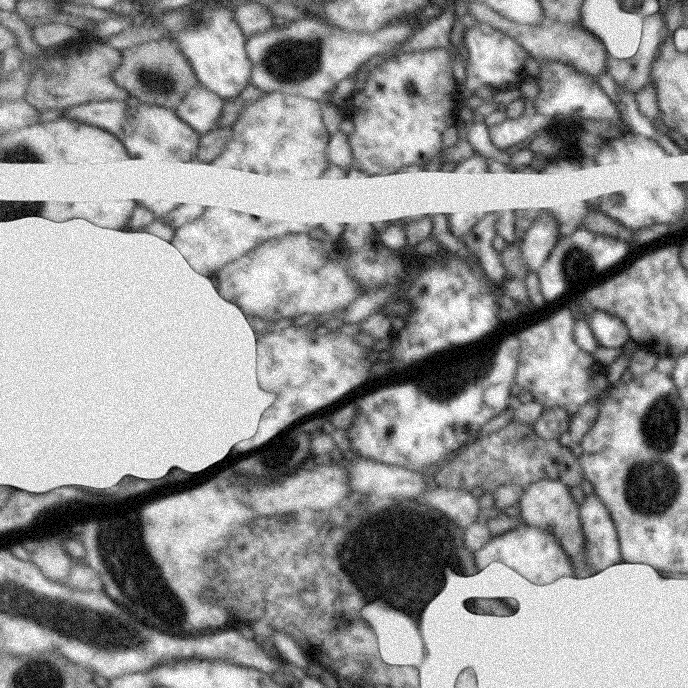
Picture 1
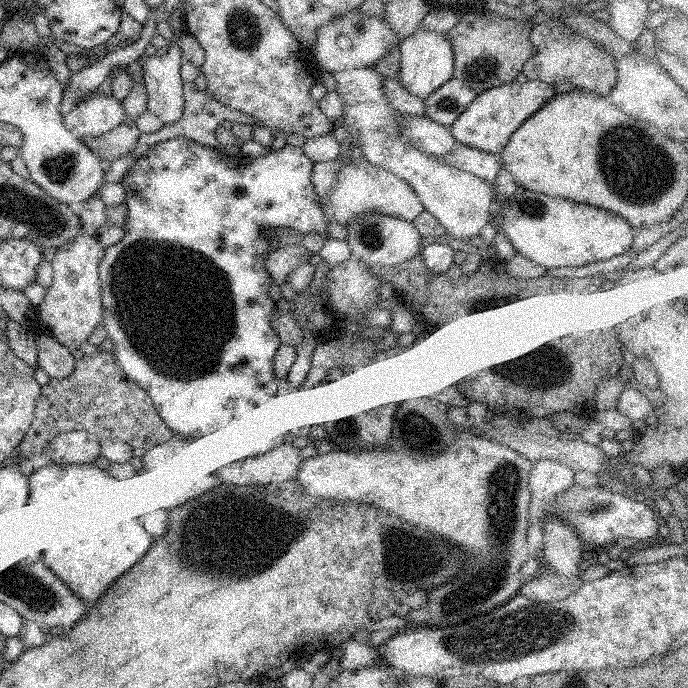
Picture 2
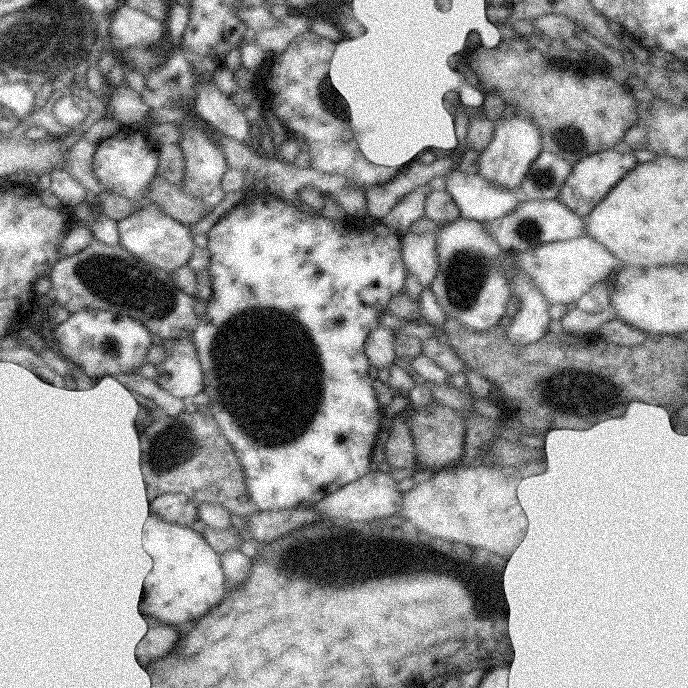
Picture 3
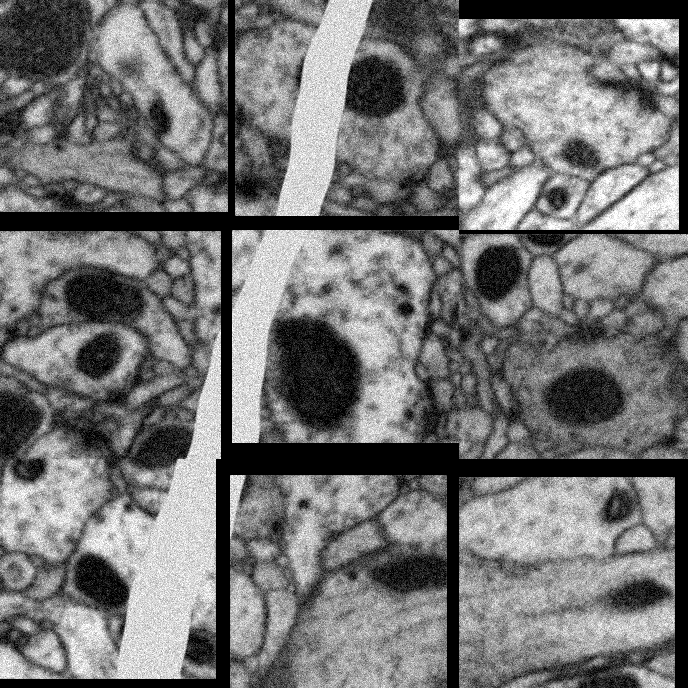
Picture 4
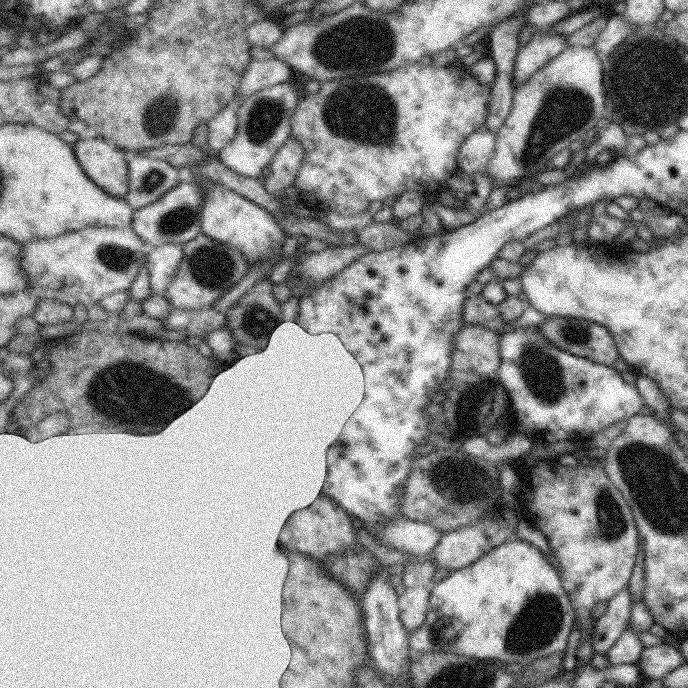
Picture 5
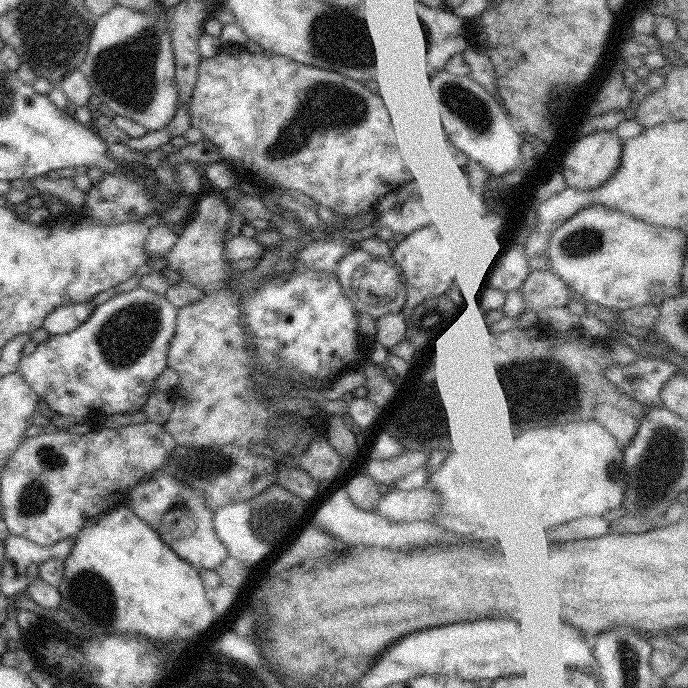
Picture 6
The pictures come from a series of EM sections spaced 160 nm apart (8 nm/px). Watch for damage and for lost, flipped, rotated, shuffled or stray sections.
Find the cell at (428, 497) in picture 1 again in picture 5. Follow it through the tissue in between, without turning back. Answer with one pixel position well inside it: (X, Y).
(318, 525)

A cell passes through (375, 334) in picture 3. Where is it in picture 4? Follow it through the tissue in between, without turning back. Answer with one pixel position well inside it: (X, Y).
(433, 356)

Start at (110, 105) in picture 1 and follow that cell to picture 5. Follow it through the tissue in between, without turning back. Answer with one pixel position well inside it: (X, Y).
(107, 166)

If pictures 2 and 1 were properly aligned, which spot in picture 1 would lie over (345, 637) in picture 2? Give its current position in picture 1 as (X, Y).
(267, 644)

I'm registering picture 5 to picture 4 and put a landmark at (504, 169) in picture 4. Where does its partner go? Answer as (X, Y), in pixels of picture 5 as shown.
(213, 152)

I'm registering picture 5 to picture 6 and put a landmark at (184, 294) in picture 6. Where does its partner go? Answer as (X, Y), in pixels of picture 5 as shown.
(486, 313)

